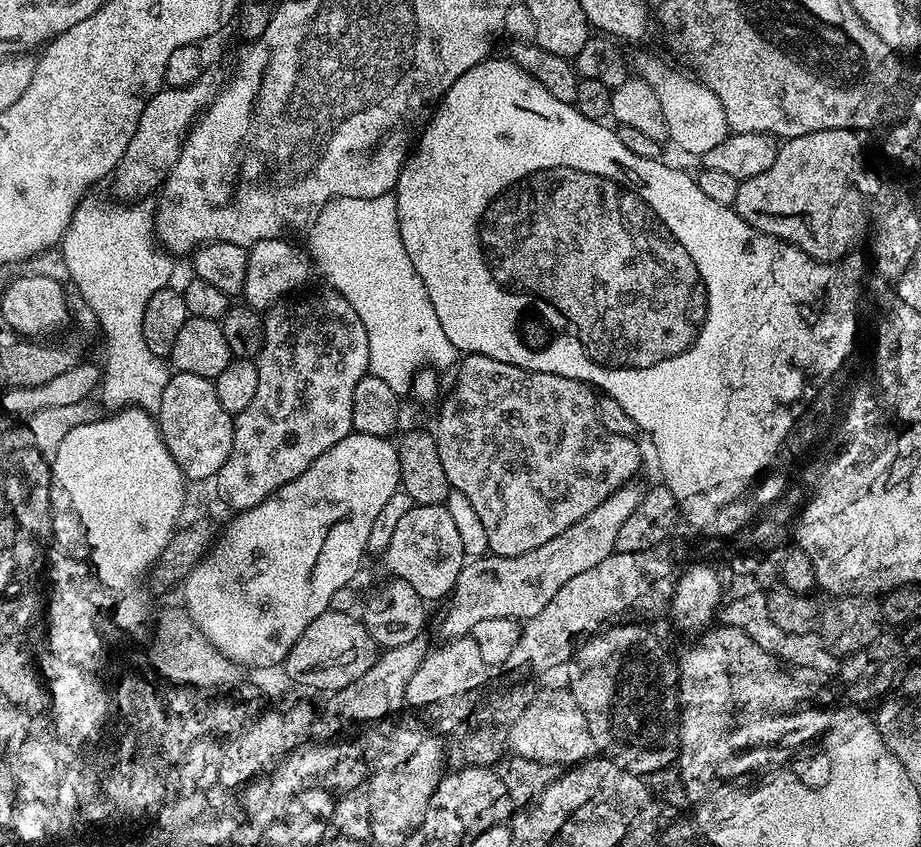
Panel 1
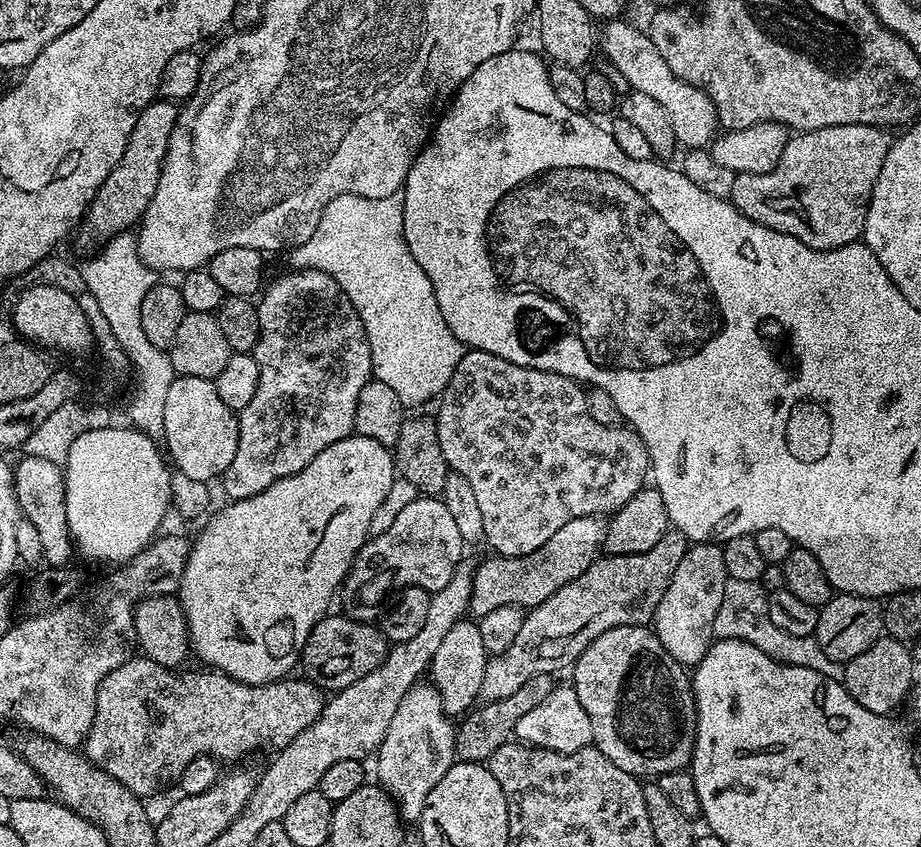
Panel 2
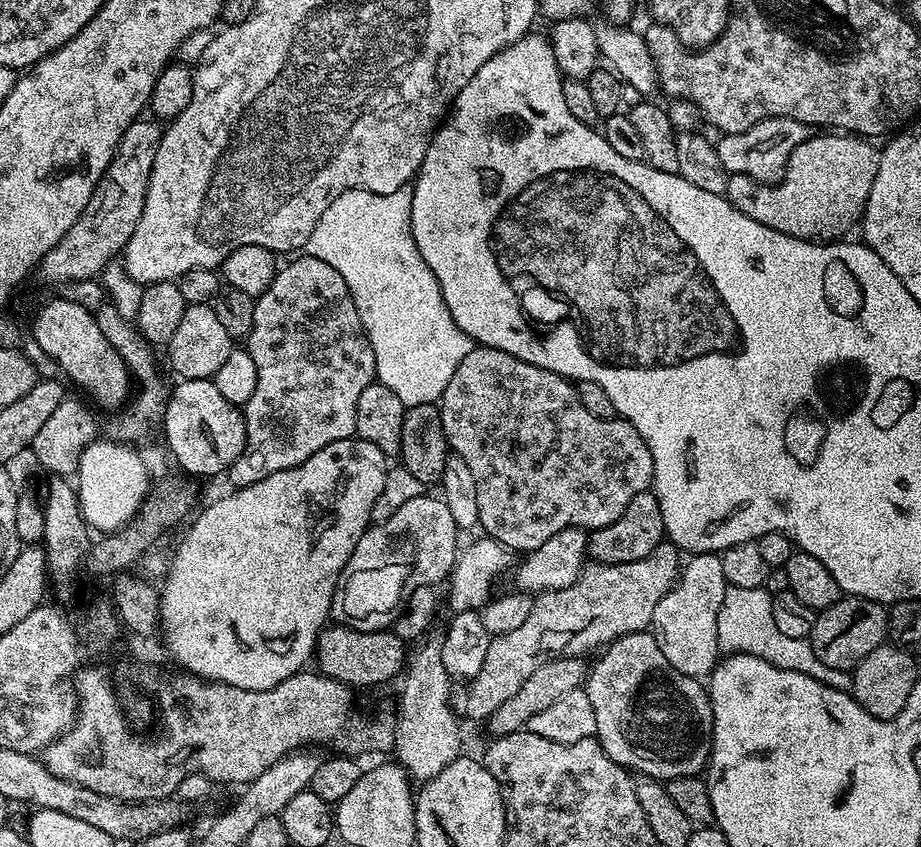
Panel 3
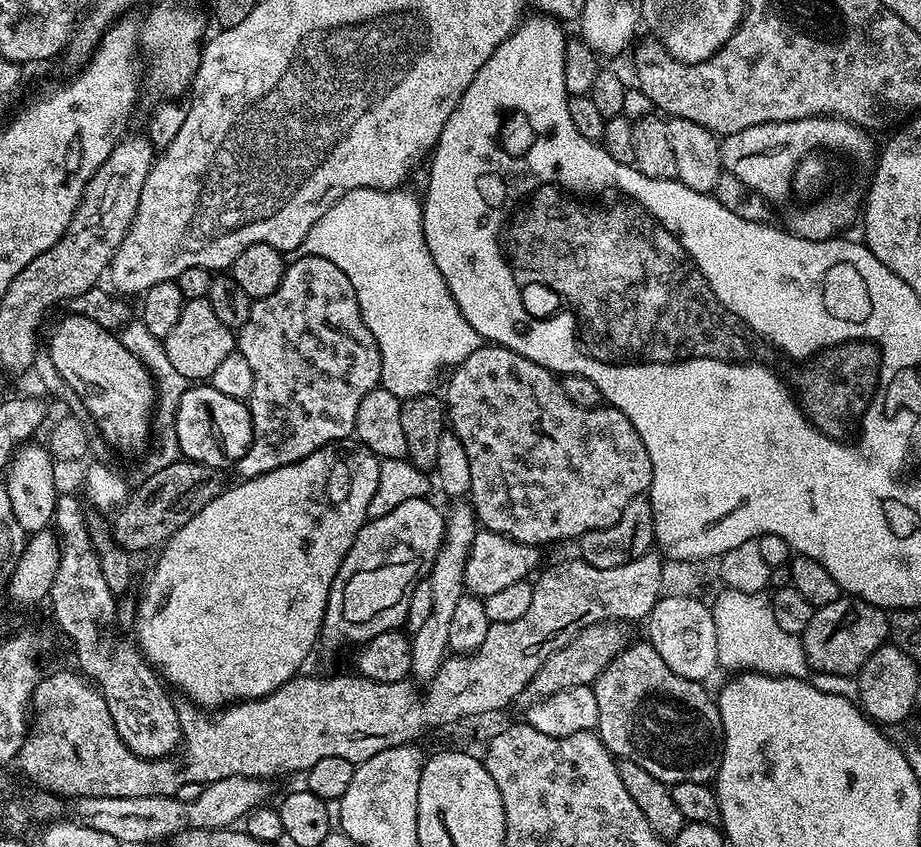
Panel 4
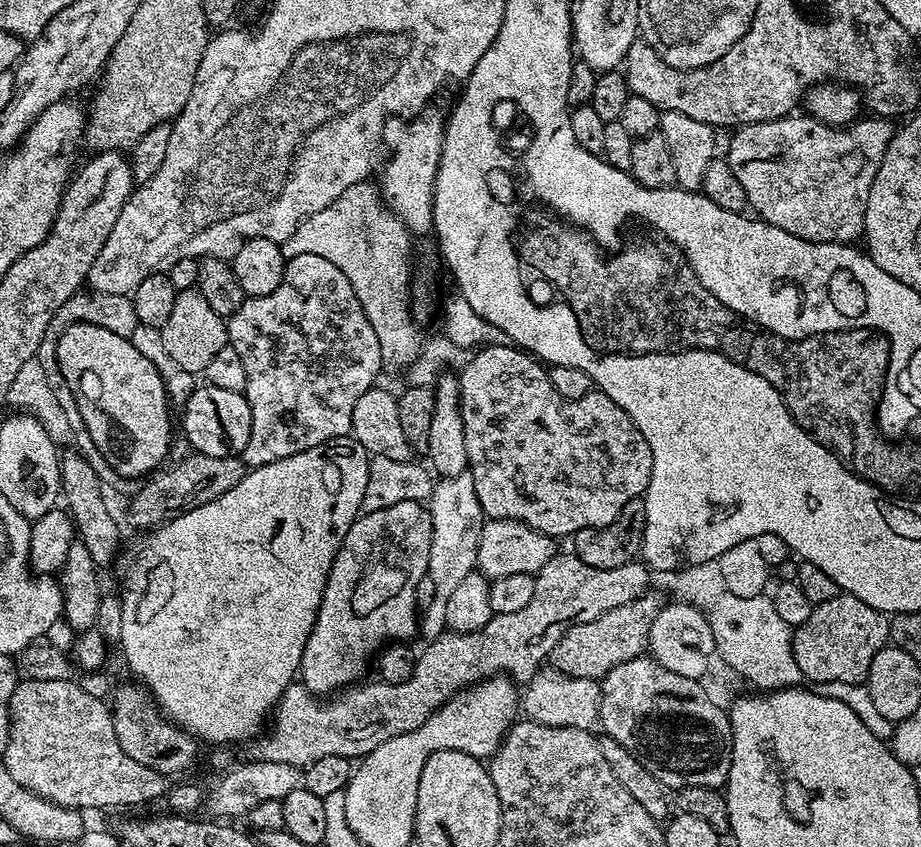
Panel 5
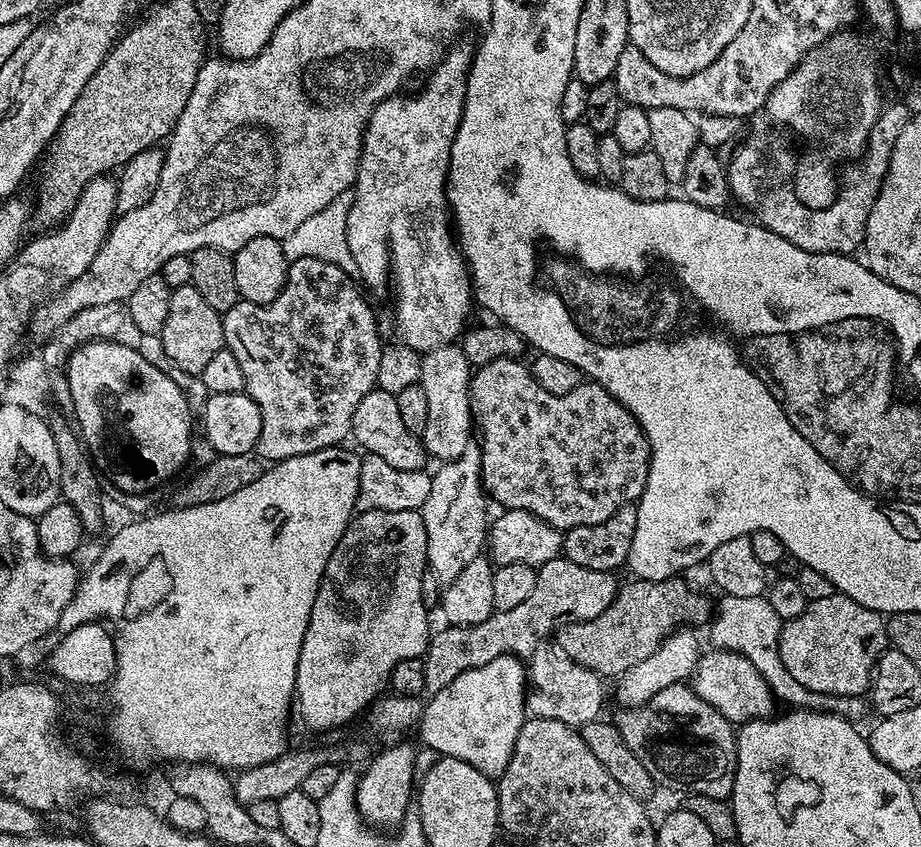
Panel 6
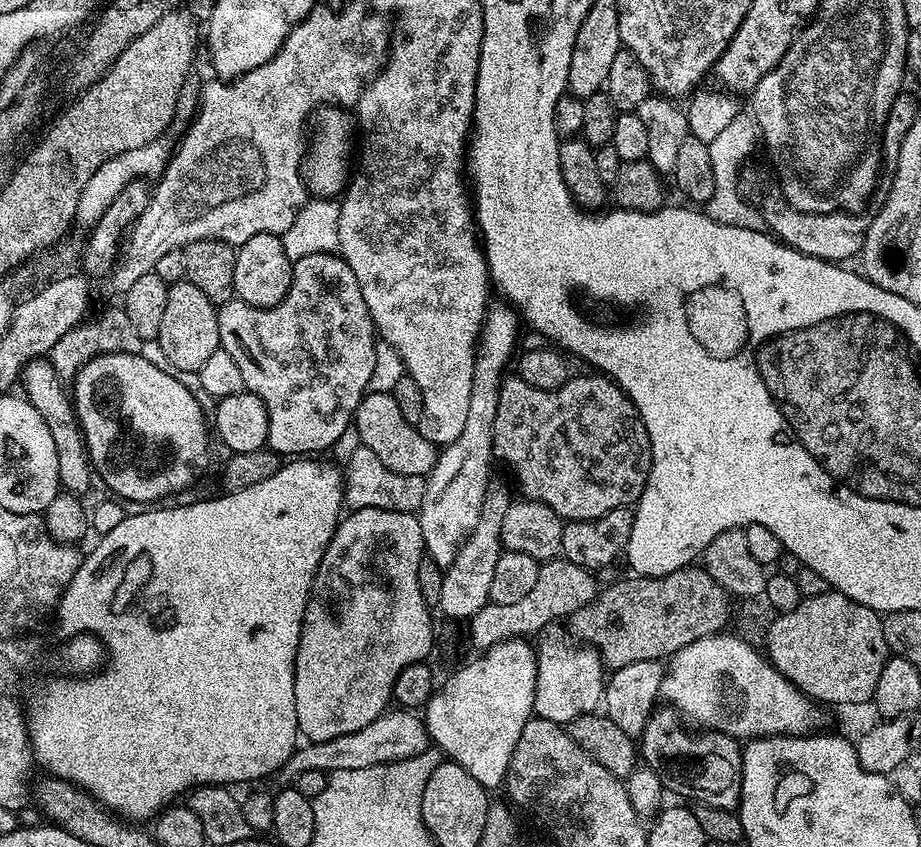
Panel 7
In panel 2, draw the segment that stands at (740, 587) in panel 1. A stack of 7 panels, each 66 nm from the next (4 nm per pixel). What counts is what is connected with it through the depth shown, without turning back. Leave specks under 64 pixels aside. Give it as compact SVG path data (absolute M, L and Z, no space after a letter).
M728 579L723 591L722 604L715 615L713 637L750 642L750 646L758 646L762 654L770 654L770 658L783 664L806 666L806 670L818 670L818 674L826 674L826 678L831 680L843 681L844 678L844 665L834 662L834 658L826 658L815 636L786 634L786 630L778 630L778 626L774 626L770 619L767 595L757 582Z

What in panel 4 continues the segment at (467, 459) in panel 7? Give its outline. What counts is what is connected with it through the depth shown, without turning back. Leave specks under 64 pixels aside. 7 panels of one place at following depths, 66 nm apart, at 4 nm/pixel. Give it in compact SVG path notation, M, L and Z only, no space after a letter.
M456 502L452 509L447 509L444 518L444 540L440 544L438 554L432 560L426 572L426 583L430 590L432 613L416 632L411 633L412 641L412 676L417 681L424 682L444 663L449 651L450 614L454 614L454 606L465 595L464 571L466 558L470 554L470 546L478 531L476 513L464 502Z

